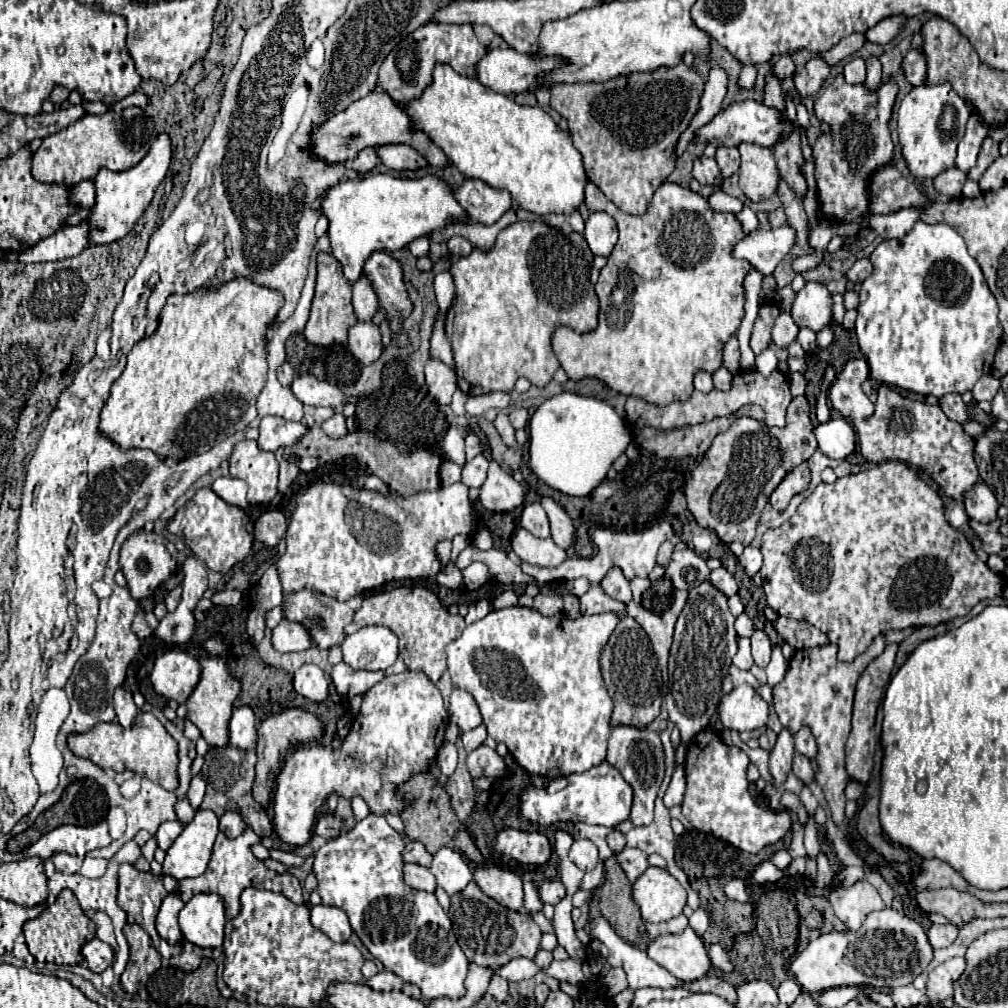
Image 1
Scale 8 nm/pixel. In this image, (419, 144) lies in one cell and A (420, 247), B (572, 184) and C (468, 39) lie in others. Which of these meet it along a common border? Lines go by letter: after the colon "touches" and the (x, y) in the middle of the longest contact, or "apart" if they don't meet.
A: apart
B: touches (423, 133)
C: touches (390, 96)

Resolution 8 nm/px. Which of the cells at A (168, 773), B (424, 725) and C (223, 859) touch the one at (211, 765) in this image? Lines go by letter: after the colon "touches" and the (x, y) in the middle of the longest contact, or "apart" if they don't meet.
A: apart
B: touches (272, 826)
C: touches (254, 832)

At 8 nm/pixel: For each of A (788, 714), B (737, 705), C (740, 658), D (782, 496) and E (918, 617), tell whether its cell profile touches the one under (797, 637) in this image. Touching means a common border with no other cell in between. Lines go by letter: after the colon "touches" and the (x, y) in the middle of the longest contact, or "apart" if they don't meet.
A: touches (811, 647)
B: apart
C: apart
D: apart
E: touches (808, 623)

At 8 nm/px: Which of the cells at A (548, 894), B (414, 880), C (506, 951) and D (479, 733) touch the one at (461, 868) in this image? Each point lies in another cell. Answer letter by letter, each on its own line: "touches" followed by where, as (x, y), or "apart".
A: apart
B: touches (433, 875)
C: touches (462, 889)
D: apart

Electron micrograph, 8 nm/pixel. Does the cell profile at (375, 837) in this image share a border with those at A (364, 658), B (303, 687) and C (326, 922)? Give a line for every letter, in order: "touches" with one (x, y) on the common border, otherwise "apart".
A: apart
B: apart
C: touches (342, 911)

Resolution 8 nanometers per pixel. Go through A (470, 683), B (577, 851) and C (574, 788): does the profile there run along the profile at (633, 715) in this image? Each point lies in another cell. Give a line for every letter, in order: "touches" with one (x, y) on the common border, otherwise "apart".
A: touches (603, 677)
B: apart
C: apart

